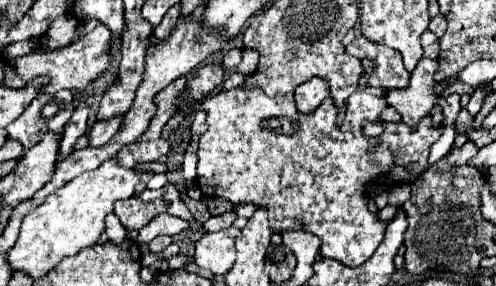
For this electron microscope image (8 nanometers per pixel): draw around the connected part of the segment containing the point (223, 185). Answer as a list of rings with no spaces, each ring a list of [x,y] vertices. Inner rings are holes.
[[[367,85],[365,89],[357,89],[349,99],[347,99],[347,105],[345,105],[345,119],[341,125],[337,125],[337,117],[339,117],[339,109],[335,109],[335,101],[331,97],[327,97],[313,113],[299,113],[299,109],[295,107],[295,101],[293,101],[293,93],[287,93],[287,95],[279,95],[279,97],[267,97],[261,89],[231,89],[227,93],[217,93],[213,97],[209,97],[207,101],[201,103],[201,107],[205,107],[207,111],[207,131],[199,137],[199,145],[197,145],[197,181],[199,181],[199,187],[203,191],[203,195],[209,195],[209,197],[221,197],[221,199],[227,199],[229,203],[237,205],[237,203],[251,203],[255,207],[259,205],[267,205],[269,207],[269,223],[271,223],[271,229],[273,231],[295,231],[295,229],[303,229],[307,233],[313,233],[321,239],[321,255],[323,257],[329,257],[329,259],[335,259],[335,261],[341,261],[343,265],[347,267],[359,267],[361,263],[365,263],[373,253],[375,249],[379,247],[379,243],[383,241],[383,233],[385,233],[385,223],[381,223],[369,209],[367,209],[367,181],[375,181],[379,177],[379,181],[383,183],[393,183],[393,181],[411,181],[411,177],[417,177],[419,173],[423,173],[427,167],[429,167],[429,149],[431,145],[441,137],[441,127],[435,127],[433,121],[431,121],[431,115],[423,117],[419,121],[419,127],[411,129],[409,125],[405,125],[403,121],[397,121],[397,123],[391,123],[391,121],[383,121],[379,115],[381,111],[385,111],[389,105],[385,101],[385,91],[379,89],[379,87],[371,87]],[[371,121],[371,123],[379,123],[383,127],[383,133],[379,137],[367,137],[363,133],[363,125]]]

